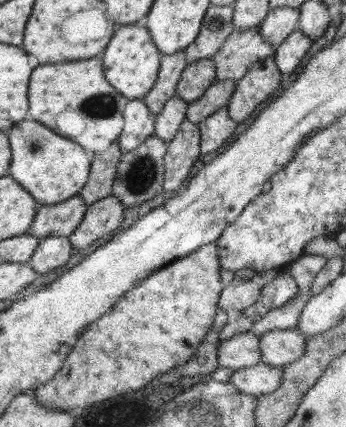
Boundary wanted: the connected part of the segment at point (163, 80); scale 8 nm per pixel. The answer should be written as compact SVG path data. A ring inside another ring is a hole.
M185 50L176 54L165 55L163 58L159 82L145 99L145 102L157 115L164 111L164 107L167 106L172 98L179 95L178 87L189 63L190 61Z

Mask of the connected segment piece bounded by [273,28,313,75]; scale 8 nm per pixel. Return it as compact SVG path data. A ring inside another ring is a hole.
M297 28L288 35L288 38L278 45L274 55L274 61L278 70L283 74L292 74L302 64L304 56L312 46L312 39Z

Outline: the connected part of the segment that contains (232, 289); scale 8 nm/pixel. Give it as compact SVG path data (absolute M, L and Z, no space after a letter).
M251 280L236 286L233 282L224 287L223 295L219 298L219 308L224 309L228 316L238 314L252 306L260 298L260 284Z

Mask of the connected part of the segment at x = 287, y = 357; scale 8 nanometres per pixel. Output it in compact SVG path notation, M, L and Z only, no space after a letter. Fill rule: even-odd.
M298 328L272 330L260 336L260 360L268 366L286 366L298 360L306 346L306 336Z

